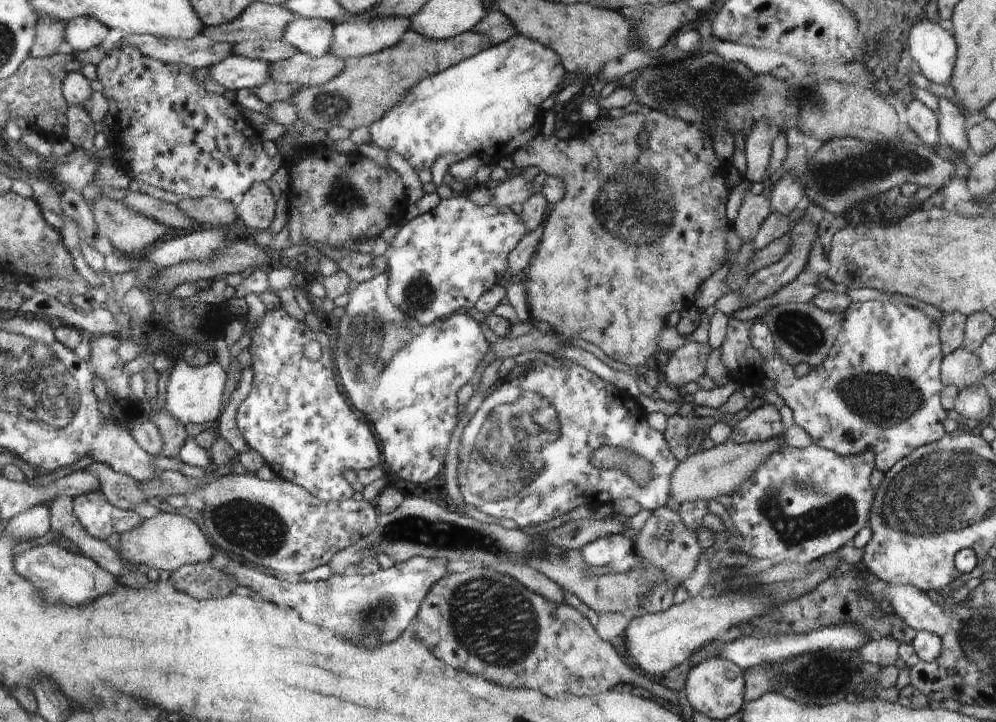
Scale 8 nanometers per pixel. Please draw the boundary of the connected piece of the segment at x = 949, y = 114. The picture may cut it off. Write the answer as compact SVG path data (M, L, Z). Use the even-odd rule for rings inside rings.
M946 97L938 99L938 108L936 110L939 138L941 142L948 146L948 150L956 151L962 156L971 146L966 142L966 116L954 102Z

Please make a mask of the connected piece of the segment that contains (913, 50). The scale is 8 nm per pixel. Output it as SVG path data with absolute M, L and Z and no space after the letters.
M922 20L915 24L910 30L908 50L920 67L921 73L931 83L945 86L948 84L958 48L952 34L948 34L939 22Z

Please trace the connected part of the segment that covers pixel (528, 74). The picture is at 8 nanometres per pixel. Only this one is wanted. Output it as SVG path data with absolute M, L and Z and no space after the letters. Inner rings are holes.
M516 33L512 38L480 51L446 71L432 75L412 87L407 96L376 123L370 125L372 143L384 150L394 150L404 155L417 168L431 168L438 156L452 154L487 156L494 162L511 158L516 150L523 149L538 134L542 126L540 104L566 82L566 68L559 53L539 40Z

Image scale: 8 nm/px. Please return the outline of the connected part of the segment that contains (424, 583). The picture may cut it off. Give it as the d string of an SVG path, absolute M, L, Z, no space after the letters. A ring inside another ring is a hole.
M415 556L404 562L396 562L391 568L379 568L371 575L355 574L333 575L325 581L296 581L276 578L263 574L260 569L247 567L242 563L232 563L234 574L230 575L242 586L249 586L254 592L260 592L262 600L268 600L276 606L296 608L304 620L320 624L322 628L332 628L340 636L352 640L360 648L376 648L396 640L410 620L414 620L423 604L428 591L443 576L451 573L454 564L439 559Z

